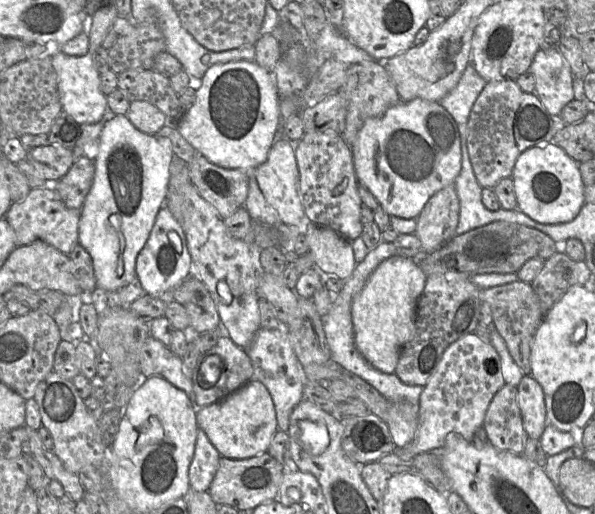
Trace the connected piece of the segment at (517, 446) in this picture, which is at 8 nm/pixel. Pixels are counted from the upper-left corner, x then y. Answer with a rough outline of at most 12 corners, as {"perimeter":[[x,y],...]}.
{"perimeter":[[505,384],[482,427],[490,445],[522,455],[528,436],[517,388]]}

